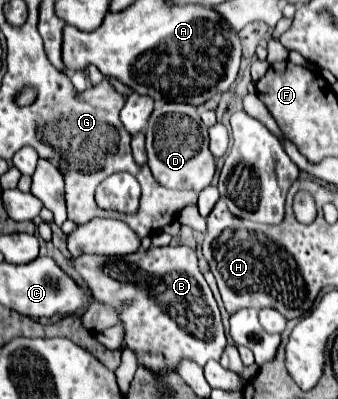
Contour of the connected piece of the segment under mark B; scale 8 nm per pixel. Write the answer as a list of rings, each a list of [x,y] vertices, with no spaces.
[[[150,247],[120,257],[104,257],[92,253],[74,257],[72,263],[96,301],[108,303],[112,307],[120,307],[124,301],[130,303],[126,309],[122,309],[120,319],[126,327],[126,347],[136,351],[140,365],[146,365],[152,371],[176,371],[176,365],[182,357],[188,357],[198,365],[206,365],[210,359],[220,359],[226,347],[220,311],[206,279],[198,269],[198,259],[190,247]]]

